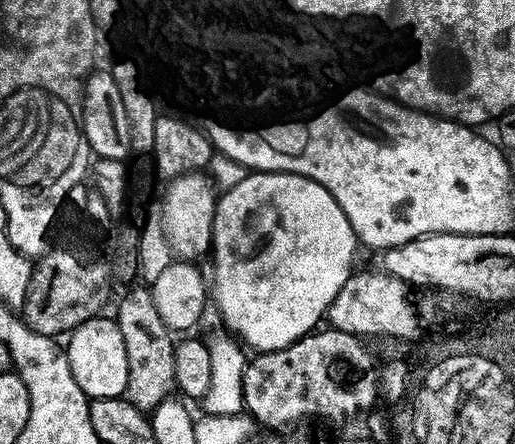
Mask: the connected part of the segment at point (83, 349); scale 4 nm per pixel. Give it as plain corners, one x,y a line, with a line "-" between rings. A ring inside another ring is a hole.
105,314
94,316
92,320
83,322
78,328
73,329
67,336
71,374
75,374
75,382
79,382
79,390
83,390
86,396
94,400
124,397
127,386
127,346
123,342
123,334
119,330
116,319
109,317
108,320
107,316

